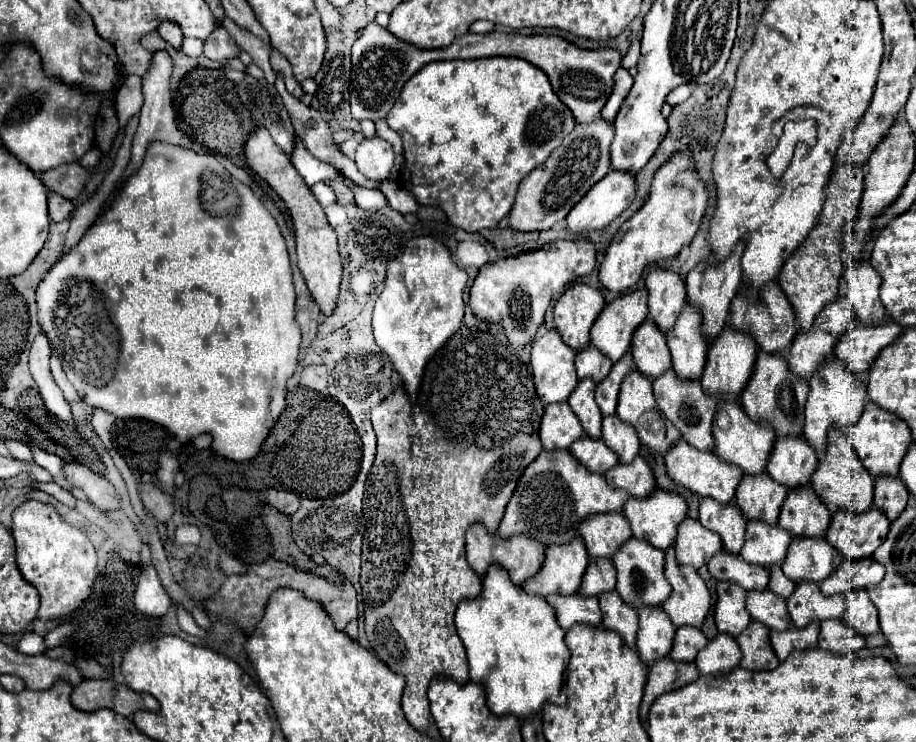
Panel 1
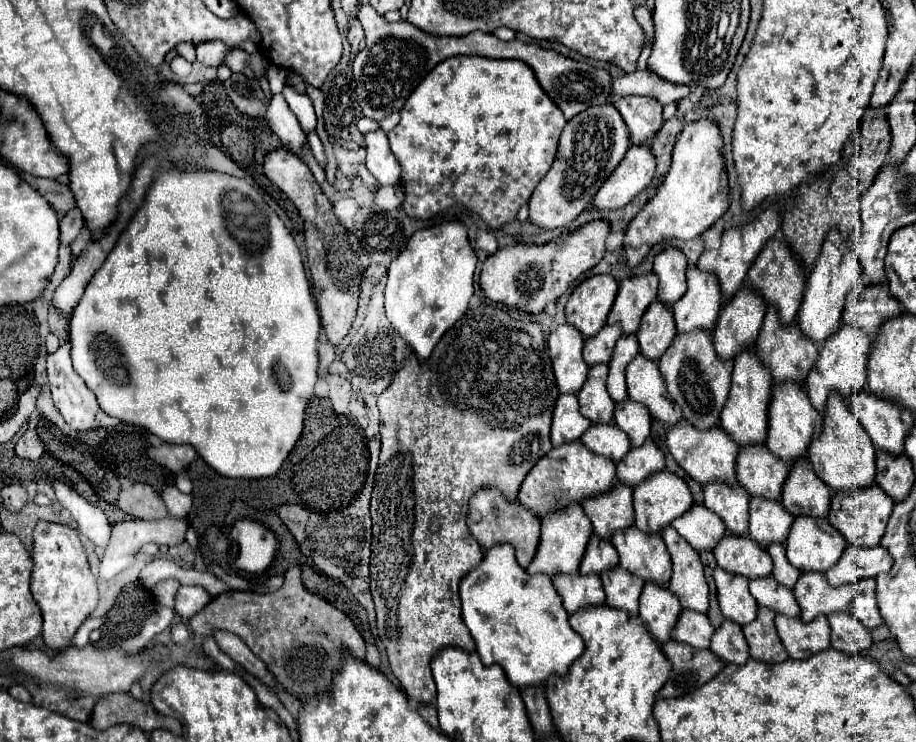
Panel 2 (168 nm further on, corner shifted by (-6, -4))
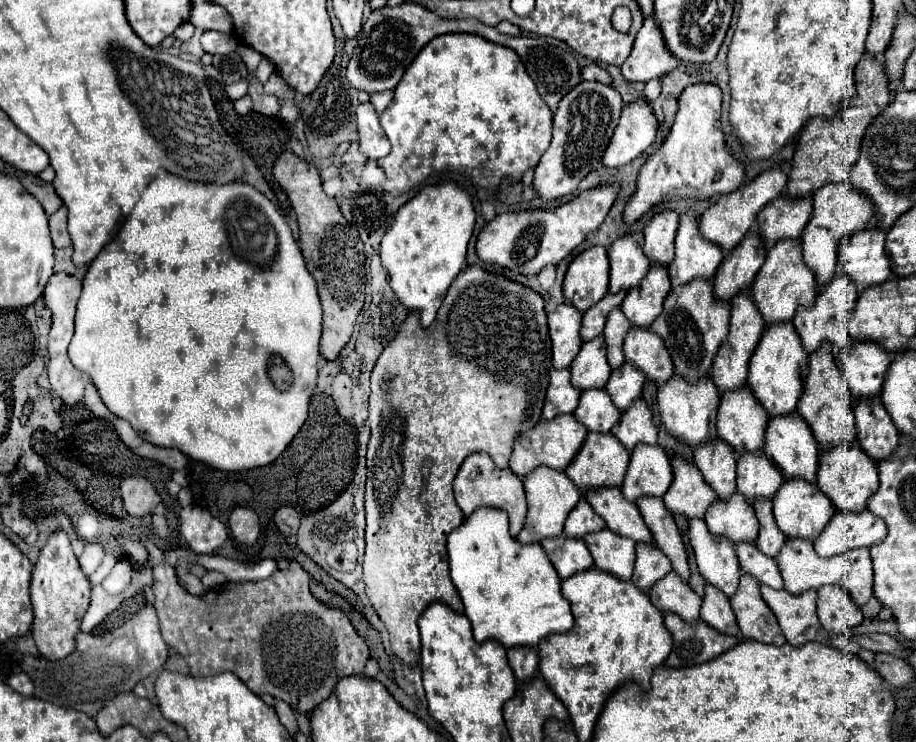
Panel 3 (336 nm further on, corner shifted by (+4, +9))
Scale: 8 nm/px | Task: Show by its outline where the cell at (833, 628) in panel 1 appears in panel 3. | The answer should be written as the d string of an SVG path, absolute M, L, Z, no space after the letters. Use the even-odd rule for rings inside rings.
M819 588L819 622L829 636L839 636L853 630L863 622L861 610L853 604L851 596L841 588Z

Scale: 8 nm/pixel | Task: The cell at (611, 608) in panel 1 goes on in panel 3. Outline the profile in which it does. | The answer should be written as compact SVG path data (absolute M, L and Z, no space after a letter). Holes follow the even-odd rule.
M599 532L597 536L585 536L585 544L595 560L595 568L627 582L631 580L633 562L635 562L635 544L625 540L615 532Z

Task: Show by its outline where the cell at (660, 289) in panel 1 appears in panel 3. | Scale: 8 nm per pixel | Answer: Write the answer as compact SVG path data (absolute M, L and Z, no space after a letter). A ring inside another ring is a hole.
M673 210L655 214L651 218L651 222L647 224L647 228L643 232L643 236L645 236L643 252L651 264L669 266L673 262L673 256L675 256L673 242L675 242L677 224L679 224L679 216Z

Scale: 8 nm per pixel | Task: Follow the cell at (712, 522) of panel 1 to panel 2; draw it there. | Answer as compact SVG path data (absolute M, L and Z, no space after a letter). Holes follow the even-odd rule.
M705 485L705 505L725 521L725 527L729 533L733 533L733 535L747 533L747 529L749 529L749 497L741 485L735 485L735 489L727 489L727 485Z

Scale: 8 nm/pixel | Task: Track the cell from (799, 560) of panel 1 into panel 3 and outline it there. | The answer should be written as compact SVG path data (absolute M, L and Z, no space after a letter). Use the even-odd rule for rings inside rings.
M789 480L789 484L783 482L781 492L777 492L773 498L773 514L777 526L787 538L815 540L833 518L833 512L833 504L829 504L829 498L817 488L817 484L801 484L799 480Z

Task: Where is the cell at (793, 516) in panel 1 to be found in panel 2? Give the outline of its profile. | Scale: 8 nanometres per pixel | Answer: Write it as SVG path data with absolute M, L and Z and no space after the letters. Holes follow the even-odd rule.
M799 461L799 465L795 465L787 475L781 503L791 515L825 517L831 505L831 489L815 477L809 461Z

